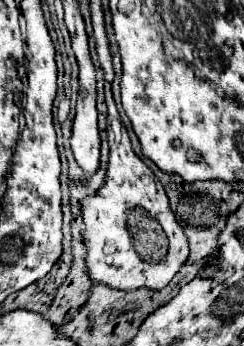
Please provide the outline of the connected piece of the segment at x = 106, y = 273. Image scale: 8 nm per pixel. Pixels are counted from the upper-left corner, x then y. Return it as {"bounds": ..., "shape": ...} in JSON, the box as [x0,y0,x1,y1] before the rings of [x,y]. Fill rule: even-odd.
{"bounds":[81,28,189,290],"shape":[[[105,28],[93,30],[93,36],[97,44],[97,56],[105,74],[105,82],[109,82],[105,84],[105,102],[109,108],[107,116],[109,168],[103,186],[81,202],[81,218],[83,218],[81,240],[87,250],[85,256],[87,274],[91,282],[99,282],[117,290],[137,290],[141,286],[161,290],[179,272],[179,268],[189,256],[187,236],[169,208],[161,182],[147,168],[147,164],[133,152],[129,136],[119,120],[111,96],[113,64]]]}

